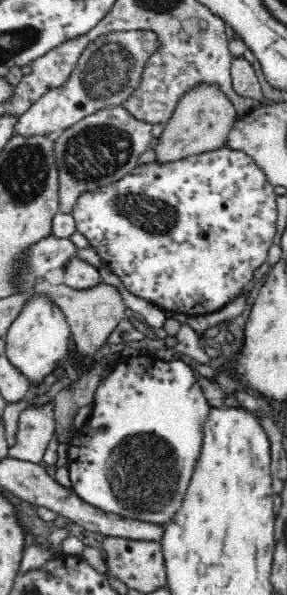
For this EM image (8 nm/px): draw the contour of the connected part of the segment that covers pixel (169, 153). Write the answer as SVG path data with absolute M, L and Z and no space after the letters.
M199 85L178 100L174 114L166 122L155 147L155 162L180 161L226 147L229 132L239 114L230 99L216 86Z

